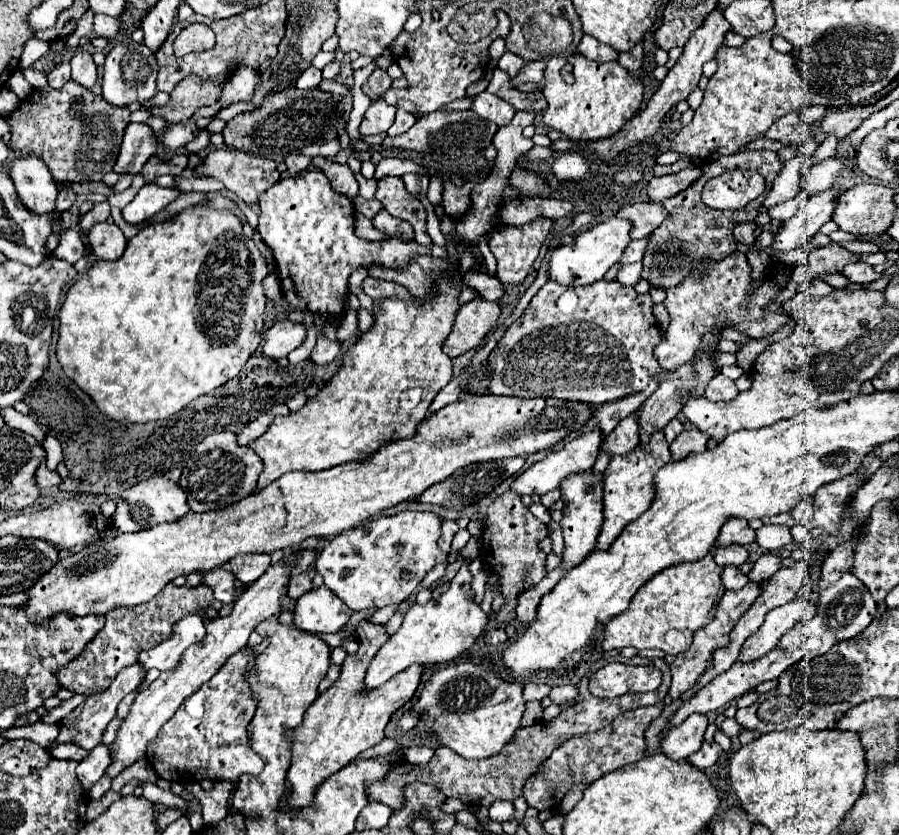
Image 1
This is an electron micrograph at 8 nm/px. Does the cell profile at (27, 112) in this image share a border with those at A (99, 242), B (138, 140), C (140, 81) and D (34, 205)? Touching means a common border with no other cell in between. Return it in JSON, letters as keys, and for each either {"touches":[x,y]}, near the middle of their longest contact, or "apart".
{"A":"apart","B":{"touches":[120,145]},"C":{"touches":[112,103]},"D":{"touches":[43,161]}}

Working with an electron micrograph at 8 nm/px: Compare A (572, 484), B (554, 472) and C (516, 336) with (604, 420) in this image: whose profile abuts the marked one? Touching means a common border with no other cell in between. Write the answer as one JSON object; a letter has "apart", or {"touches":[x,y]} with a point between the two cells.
{"A":"apart","B":{"touches":[601,430]},"C":{"touches":[629,394]}}

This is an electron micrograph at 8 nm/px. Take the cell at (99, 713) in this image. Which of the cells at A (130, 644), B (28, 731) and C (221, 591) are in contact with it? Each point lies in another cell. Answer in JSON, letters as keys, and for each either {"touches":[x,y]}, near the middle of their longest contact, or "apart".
{"A":{"touches":[112,681]},"B":{"touches":[57,734]},"C":"apart"}

